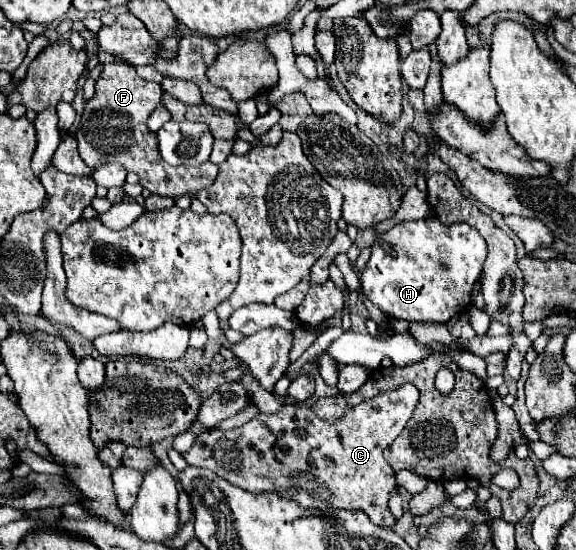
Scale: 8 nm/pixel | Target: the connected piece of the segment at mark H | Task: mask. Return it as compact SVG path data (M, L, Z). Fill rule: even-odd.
M422 218L414 222L400 222L390 232L380 234L380 240L394 244L394 250L398 252L394 258L382 250L382 244L376 240L372 244L372 256L364 268L362 282L364 282L364 294L368 300L378 306L386 316L398 318L398 320L420 320L420 322L440 322L446 324L456 314L464 312L466 306L472 302L472 288L474 280L480 276L484 260L486 260L486 242L466 222L454 222L454 224L442 224L438 218Z

